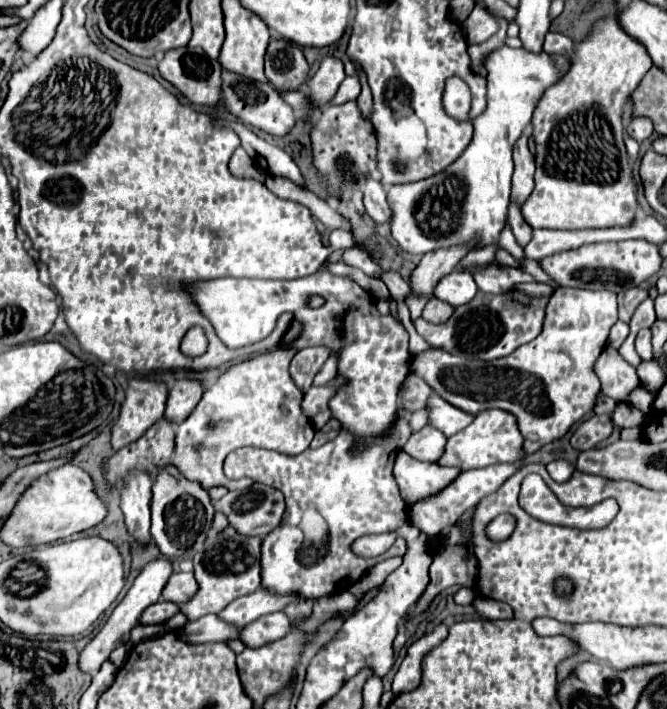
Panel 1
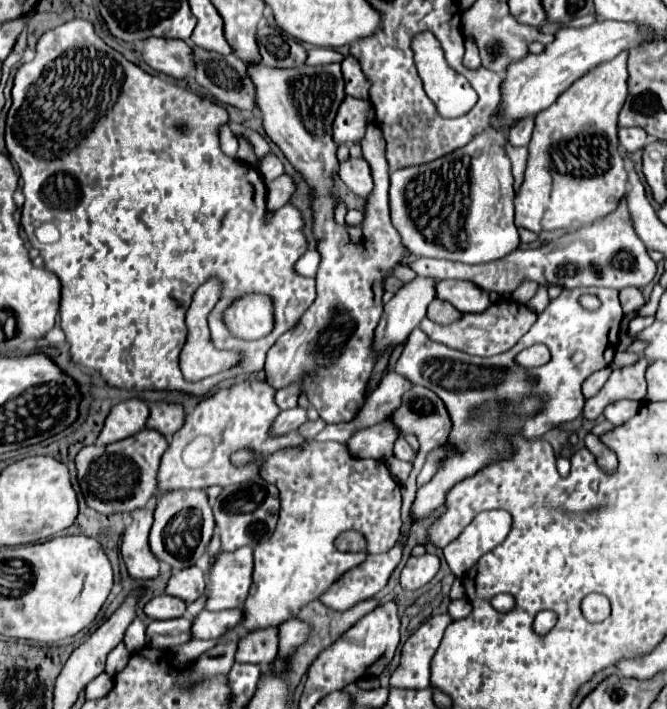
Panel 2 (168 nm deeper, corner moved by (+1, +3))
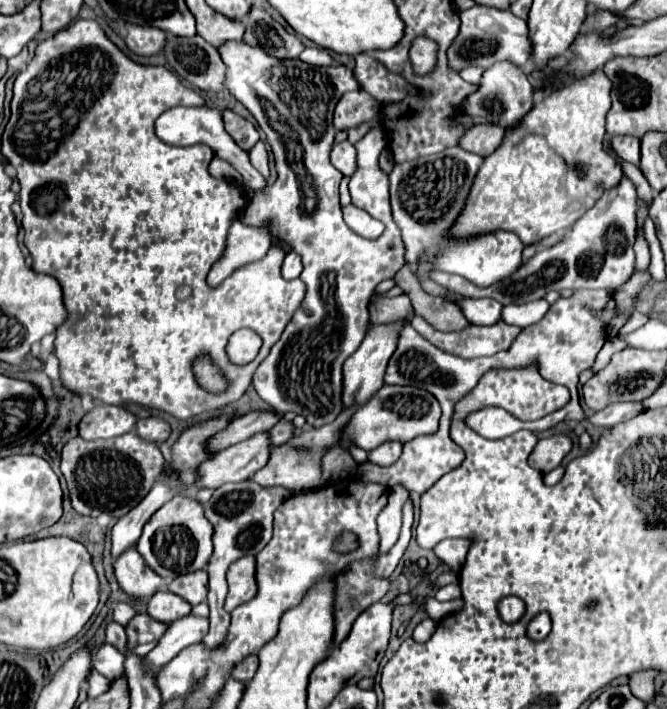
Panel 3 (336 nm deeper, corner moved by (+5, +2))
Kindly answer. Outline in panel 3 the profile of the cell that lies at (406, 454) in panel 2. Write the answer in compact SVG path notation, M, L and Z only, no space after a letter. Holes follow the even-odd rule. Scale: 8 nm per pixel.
M387 442L387 444L369 452L369 462L377 464L377 466L391 466L399 458L401 448L403 446L399 442Z

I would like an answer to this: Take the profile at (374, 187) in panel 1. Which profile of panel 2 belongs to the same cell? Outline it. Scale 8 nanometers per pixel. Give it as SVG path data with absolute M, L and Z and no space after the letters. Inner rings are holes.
M347 159L341 163L339 177L355 195L363 199L367 199L373 191L373 177L365 159Z

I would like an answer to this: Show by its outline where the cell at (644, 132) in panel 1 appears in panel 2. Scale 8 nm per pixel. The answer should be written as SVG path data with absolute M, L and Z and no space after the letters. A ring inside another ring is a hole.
M621 127L619 129L619 141L629 153L633 153L633 151L645 147L647 131L639 129L639 127Z

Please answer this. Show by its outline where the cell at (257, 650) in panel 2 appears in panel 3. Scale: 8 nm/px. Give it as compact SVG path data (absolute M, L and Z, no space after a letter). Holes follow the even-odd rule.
M253 654L253 658L247 658L247 660L243 660L243 662L239 662L239 666L235 666L235 670L233 670L233 678L235 680L239 680L239 682L243 682L243 684L247 684L253 676L255 676L255 670L257 670L257 656Z

